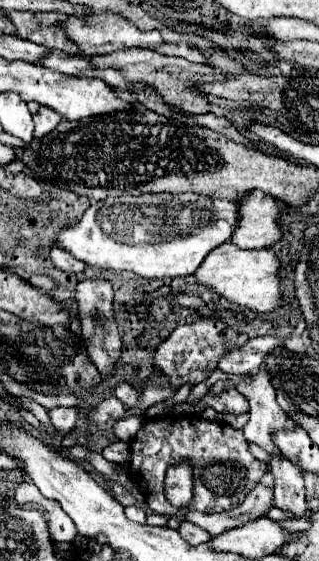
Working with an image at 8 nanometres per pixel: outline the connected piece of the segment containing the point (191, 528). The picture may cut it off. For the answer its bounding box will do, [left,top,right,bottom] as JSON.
[177,521,211,545]

